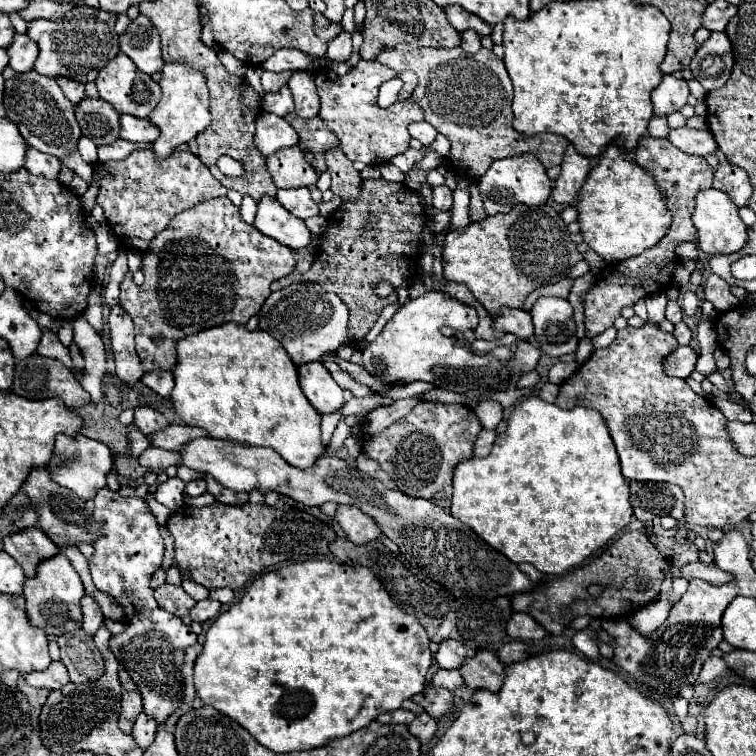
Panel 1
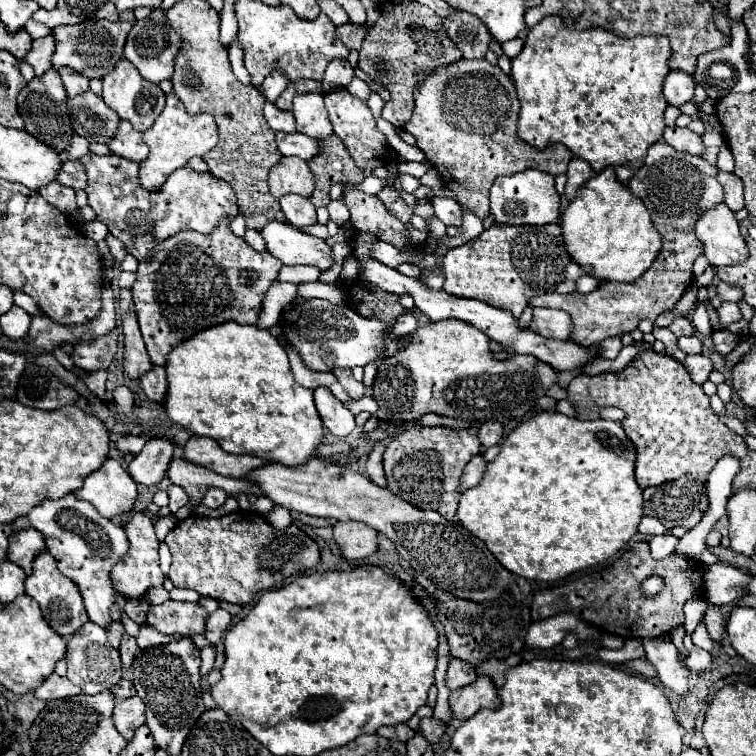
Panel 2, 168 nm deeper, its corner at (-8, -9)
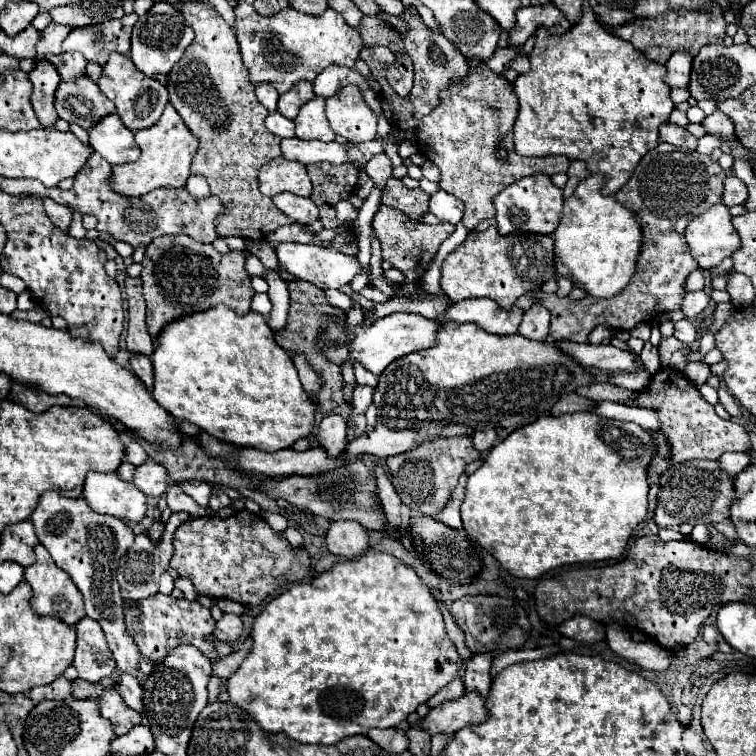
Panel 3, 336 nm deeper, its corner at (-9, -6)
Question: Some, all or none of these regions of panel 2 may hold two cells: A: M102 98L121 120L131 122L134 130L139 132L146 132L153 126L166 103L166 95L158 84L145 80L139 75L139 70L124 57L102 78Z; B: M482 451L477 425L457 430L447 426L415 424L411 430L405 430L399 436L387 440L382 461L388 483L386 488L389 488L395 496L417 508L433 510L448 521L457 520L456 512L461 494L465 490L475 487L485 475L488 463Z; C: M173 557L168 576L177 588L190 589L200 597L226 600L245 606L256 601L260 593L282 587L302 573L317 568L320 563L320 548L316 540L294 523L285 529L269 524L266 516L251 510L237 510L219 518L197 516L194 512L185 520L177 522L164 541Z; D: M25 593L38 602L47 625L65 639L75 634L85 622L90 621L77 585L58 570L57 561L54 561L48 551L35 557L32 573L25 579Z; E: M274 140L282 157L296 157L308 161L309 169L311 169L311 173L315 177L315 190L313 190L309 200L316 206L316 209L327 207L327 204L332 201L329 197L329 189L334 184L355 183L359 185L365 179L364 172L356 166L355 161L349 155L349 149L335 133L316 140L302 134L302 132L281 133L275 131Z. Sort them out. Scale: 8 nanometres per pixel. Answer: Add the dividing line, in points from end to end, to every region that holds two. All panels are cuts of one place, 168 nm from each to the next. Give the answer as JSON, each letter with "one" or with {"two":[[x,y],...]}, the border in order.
{"A":"one","B":{"two":[[481,453],[477,453],[462,469],[459,480],[459,491],[461,493]]},"C":"one","D":"one","E":{"two":[[318,140],[317,146],[319,151],[307,160]]}}

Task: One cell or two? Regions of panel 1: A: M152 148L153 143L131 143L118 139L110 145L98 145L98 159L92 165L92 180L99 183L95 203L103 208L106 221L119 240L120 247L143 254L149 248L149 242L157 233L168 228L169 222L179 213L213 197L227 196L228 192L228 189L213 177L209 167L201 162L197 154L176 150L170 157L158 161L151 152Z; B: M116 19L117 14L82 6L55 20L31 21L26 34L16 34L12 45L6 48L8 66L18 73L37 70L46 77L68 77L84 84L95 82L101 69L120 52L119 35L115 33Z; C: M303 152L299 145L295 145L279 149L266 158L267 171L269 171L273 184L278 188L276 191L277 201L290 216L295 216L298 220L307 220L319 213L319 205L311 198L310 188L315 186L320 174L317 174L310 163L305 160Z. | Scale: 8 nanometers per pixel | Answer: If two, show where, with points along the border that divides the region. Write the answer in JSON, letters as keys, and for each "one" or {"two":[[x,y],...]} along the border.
{"A":{"two":[[150,149],[135,148],[119,160],[97,160]]},"B":{"two":[[26,33],[38,46],[38,55],[33,66],[34,69]]},"C":{"two":[[309,188],[299,186],[278,189]]}}

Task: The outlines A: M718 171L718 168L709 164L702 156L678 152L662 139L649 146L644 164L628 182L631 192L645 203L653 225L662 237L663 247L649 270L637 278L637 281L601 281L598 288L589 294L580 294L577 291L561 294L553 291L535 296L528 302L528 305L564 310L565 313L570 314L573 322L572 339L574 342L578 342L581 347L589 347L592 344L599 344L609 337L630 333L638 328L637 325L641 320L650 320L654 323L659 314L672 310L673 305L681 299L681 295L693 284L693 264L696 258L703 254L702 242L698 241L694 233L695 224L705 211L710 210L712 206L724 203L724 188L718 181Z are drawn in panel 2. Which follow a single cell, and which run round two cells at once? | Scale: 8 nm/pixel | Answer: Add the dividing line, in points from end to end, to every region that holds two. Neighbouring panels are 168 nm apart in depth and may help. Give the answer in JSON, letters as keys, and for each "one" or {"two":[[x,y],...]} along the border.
{"A":"one"}

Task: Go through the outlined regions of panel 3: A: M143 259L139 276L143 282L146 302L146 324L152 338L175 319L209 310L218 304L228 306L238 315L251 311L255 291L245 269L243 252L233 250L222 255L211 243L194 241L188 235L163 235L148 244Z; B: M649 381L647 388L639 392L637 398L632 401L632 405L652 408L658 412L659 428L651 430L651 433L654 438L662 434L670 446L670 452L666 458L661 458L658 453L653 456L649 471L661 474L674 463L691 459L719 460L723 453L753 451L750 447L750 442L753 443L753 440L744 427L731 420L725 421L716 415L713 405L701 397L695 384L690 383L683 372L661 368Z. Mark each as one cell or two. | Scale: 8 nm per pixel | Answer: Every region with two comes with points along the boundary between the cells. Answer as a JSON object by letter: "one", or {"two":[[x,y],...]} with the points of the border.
{"A":"one","B":"one"}

